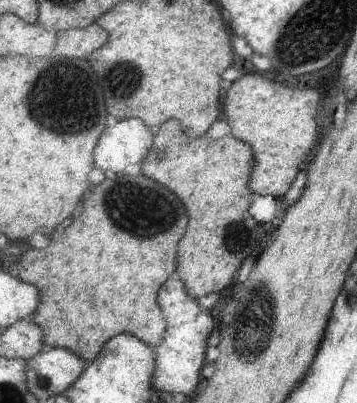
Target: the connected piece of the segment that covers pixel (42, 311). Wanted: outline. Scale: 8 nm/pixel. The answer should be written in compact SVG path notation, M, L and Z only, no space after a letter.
M123 172L106 178L93 188L83 202L79 216L73 218L59 238L51 238L49 246L41 250L27 248L16 265L16 276L37 286L41 294L41 306L37 306L31 319L43 331L45 348L67 349L86 363L99 356L105 342L119 332L129 332L152 347L160 344L165 319L155 296L159 286L176 270L175 246L179 244L187 222L181 200L157 182L145 176L131 178Z

